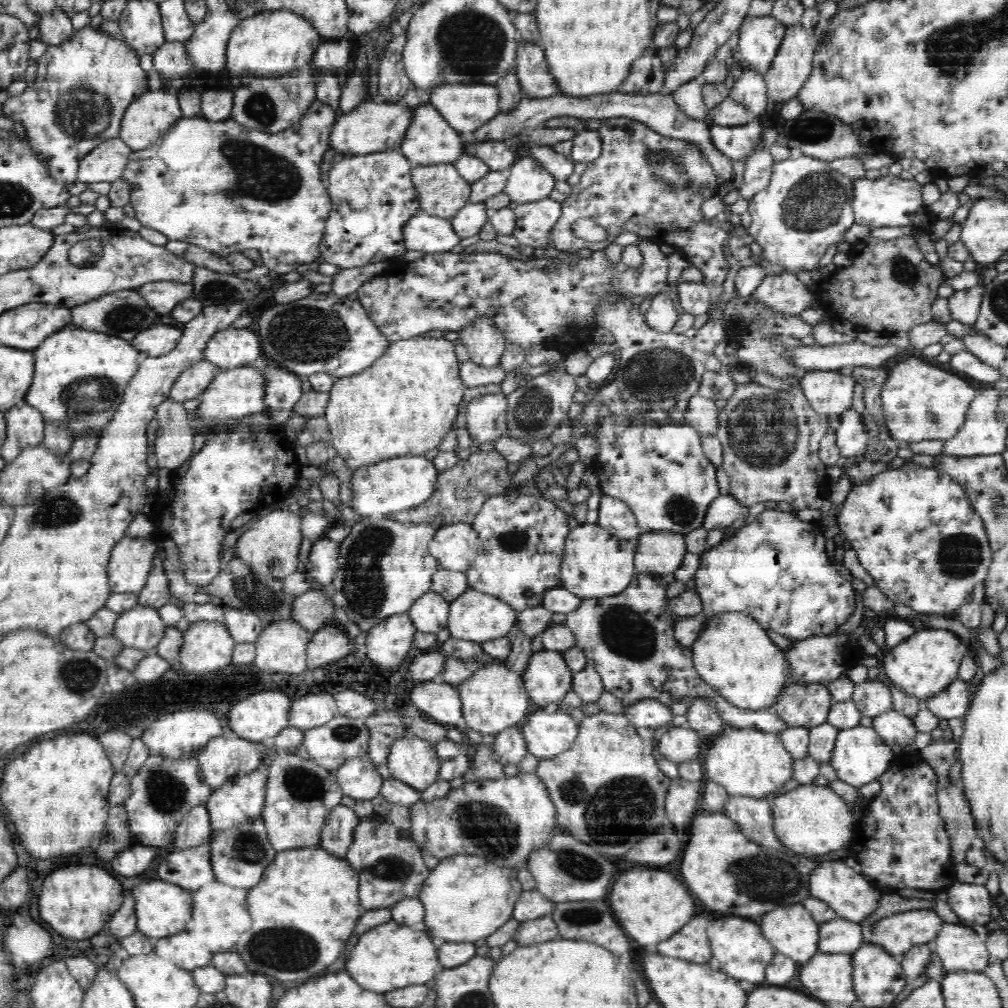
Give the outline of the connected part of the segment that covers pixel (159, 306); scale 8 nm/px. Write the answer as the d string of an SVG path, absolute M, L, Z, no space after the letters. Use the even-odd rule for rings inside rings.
M194 281L152 282L151 284L142 286L138 291L146 297L146 301L161 316L174 312L180 304L184 304L186 300L192 299L192 294L194 294Z

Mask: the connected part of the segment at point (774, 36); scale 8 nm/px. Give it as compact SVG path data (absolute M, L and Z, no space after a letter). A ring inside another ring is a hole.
M768 15L761 17L748 16L743 20L743 24L740 26L737 54L748 63L747 69L758 71L763 75L770 70L783 46L782 42L787 28L783 22Z

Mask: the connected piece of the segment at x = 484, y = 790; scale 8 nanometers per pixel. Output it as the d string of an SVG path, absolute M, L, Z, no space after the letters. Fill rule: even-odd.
M517 771L504 774L498 780L471 780L450 792L440 800L428 804L414 804L412 812L412 834L414 843L423 851L438 860L446 860L452 856L476 856L488 864L504 870L527 869L528 860L534 852L546 850L559 830L554 801L550 797L546 783L535 772Z

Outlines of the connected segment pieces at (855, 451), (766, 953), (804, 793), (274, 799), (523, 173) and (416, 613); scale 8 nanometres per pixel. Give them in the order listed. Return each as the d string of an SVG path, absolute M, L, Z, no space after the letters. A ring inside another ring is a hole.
M851 409L841 415L838 424L837 445L840 457L854 458L864 455L870 436L861 416Z
M726 918L726 920L711 921L707 928L714 960L718 960L720 970L738 981L760 984L766 980L766 968L774 960L776 954L770 942L763 936L763 932L754 921L742 918Z
M800 785L773 800L776 835L792 852L808 858L848 849L855 836L853 811L844 798L828 786Z
M279 755L268 768L268 790L263 822L276 852L306 847L318 848L321 834L332 808L338 806L343 792L329 771L314 764L310 758Z
M532 157L519 159L510 167L505 194L512 203L532 204L550 198L557 178Z
M425 592L418 601L412 604L408 614L412 617L419 632L438 633L447 627L450 604L451 602L440 593Z

